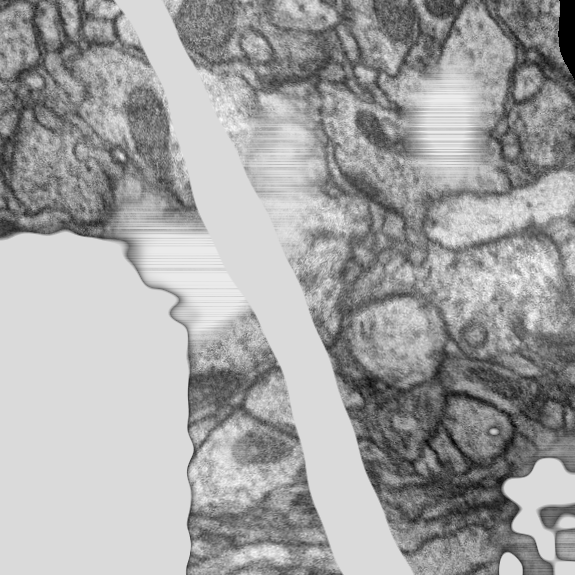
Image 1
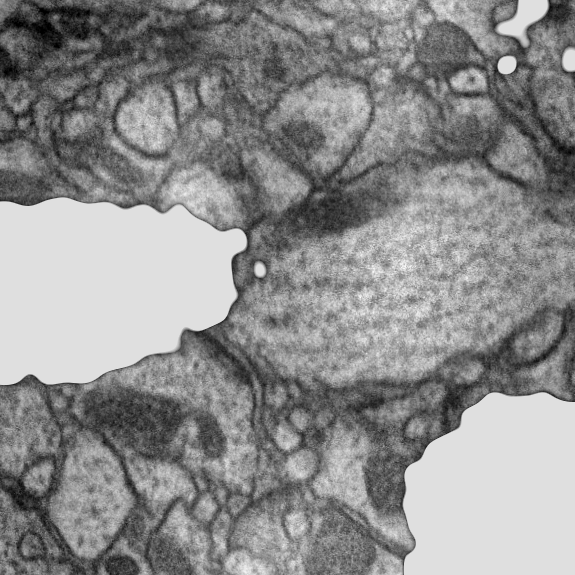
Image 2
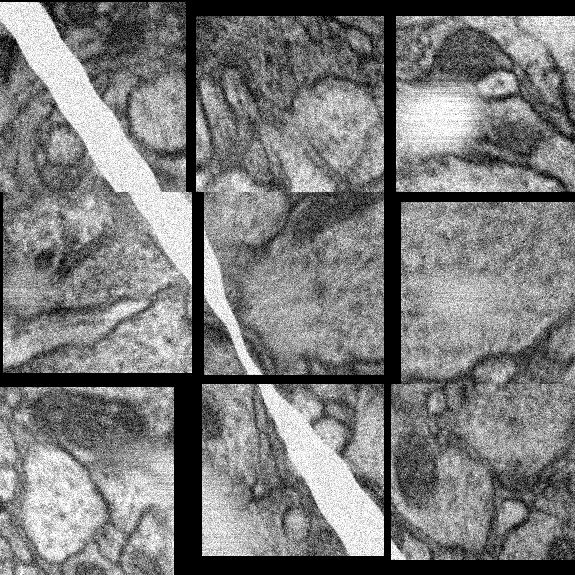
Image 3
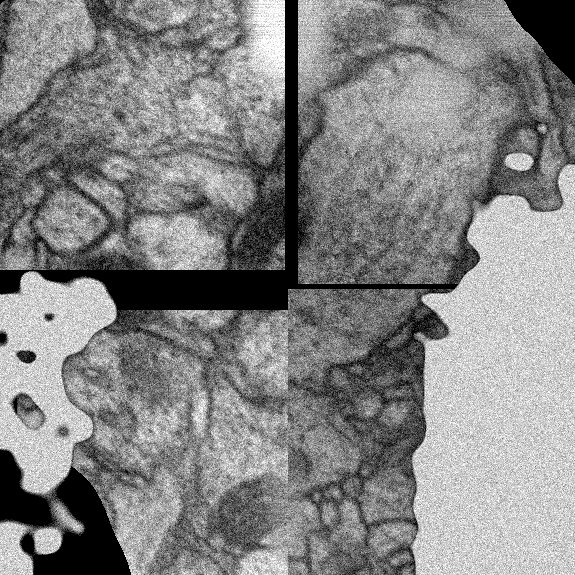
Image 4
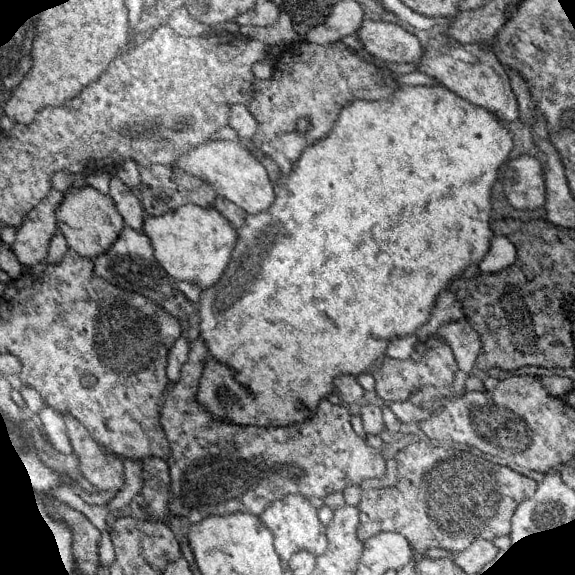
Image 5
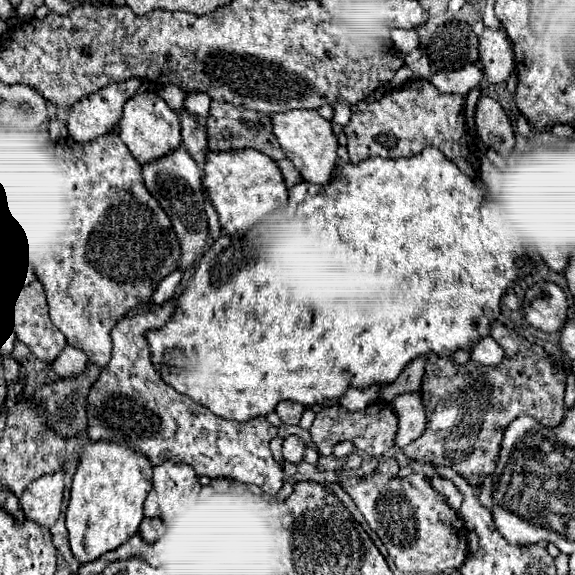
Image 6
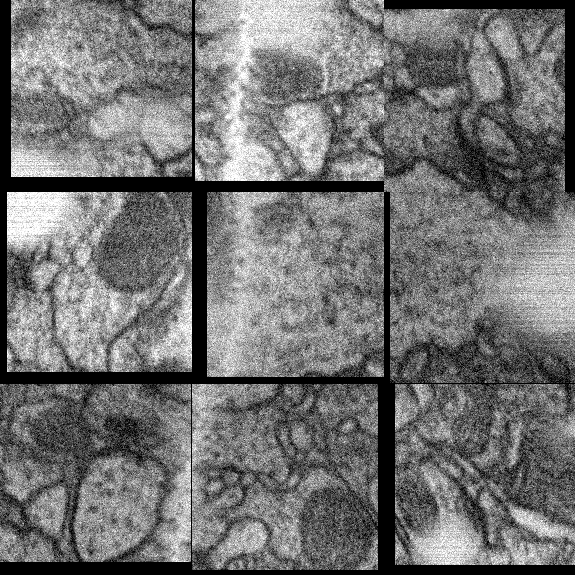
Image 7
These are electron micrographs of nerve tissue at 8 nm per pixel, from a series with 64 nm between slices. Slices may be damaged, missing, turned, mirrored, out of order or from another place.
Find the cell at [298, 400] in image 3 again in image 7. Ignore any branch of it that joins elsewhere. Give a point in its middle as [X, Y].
[303, 436]

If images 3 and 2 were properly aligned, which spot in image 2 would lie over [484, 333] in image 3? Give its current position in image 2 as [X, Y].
[449, 334]

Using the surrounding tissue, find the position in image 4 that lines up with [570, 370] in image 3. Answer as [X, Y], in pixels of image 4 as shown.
[537, 178]

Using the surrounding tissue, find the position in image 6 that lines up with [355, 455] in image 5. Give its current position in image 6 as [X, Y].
[258, 462]

